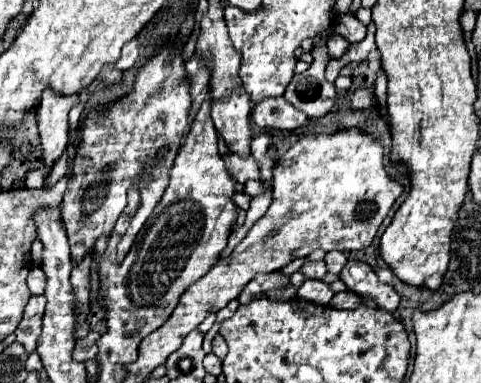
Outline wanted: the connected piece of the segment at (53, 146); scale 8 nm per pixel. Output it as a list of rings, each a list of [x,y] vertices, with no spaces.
[[[45,87],[39,107],[39,135],[43,143],[43,161],[51,167],[63,153],[69,141],[67,115],[77,103],[79,95],[55,95],[51,87]]]

